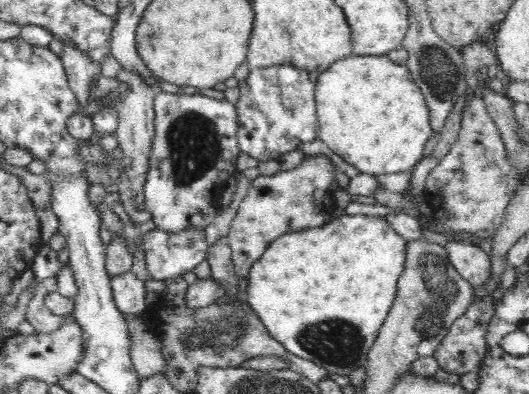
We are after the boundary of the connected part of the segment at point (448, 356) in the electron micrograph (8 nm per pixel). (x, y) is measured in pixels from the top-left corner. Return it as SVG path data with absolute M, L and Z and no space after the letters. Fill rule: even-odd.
M487 296L481 302L474 302L469 306L464 316L457 320L449 333L435 350L434 358L437 360L439 367L448 374L457 374L461 377L467 372L477 371L487 352L485 336L488 332L489 322L492 320L496 306L493 305L492 296Z

